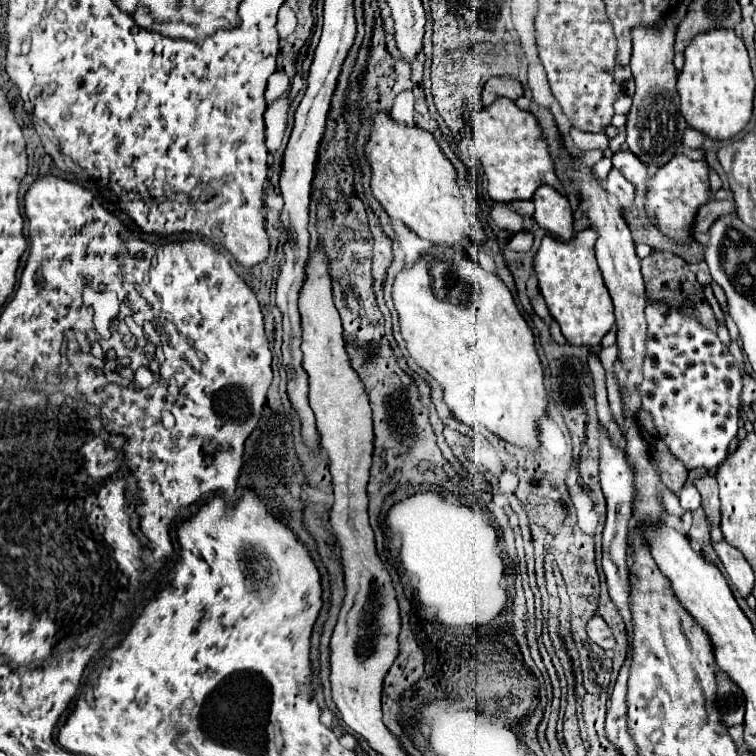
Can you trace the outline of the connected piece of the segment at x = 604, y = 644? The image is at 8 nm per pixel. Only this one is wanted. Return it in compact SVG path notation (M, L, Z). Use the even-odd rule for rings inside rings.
M593 616L587 622L587 636L591 638L591 642L601 646L605 652L611 652L615 646L615 638L613 638L609 626L605 624L605 620L601 616Z

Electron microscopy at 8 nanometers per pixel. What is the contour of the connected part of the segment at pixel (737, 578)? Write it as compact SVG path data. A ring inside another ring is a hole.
M713 542L713 548L715 548L717 556L721 558L733 586L739 590L739 594L743 598L747 598L753 590L755 576L753 576L753 570L749 568L749 562L745 560L745 556L737 548L729 546L727 542L717 542L717 544Z

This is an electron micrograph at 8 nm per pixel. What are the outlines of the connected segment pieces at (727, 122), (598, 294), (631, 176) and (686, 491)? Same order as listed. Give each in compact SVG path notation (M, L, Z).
M713 28L695 36L683 54L685 66L679 74L677 90L687 124L717 140L727 140L741 132L751 120L755 96L755 80L743 40L731 28Z
M583 230L567 242L559 242L551 236L545 236L533 258L533 270L547 308L561 326L561 332L567 342L573 346L601 344L601 338L615 324L613 304L609 300L609 292L601 280L601 272L595 262L595 240L595 230Z
M617 152L613 156L613 168L619 170L633 186L641 184L647 178L647 168L633 156L633 152Z
M685 484L685 488L679 492L679 498L681 498L681 506L689 512L693 512L701 506L701 496L693 484Z

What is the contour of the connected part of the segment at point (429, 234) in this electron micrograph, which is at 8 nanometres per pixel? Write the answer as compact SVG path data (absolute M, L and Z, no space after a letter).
M379 110L373 114L373 130L371 130L371 140L365 144L365 158L371 170L371 192L383 206L383 210L399 218L403 224L407 224L417 236L433 242L433 244L449 244L455 248L463 246L463 238L471 238L479 246L485 240L485 232L481 228L481 222L475 216L467 216L463 212L463 194L455 182L455 168L451 162L441 154L437 140L433 138L431 132L427 132L421 126L407 126L397 120L393 120L387 112Z

